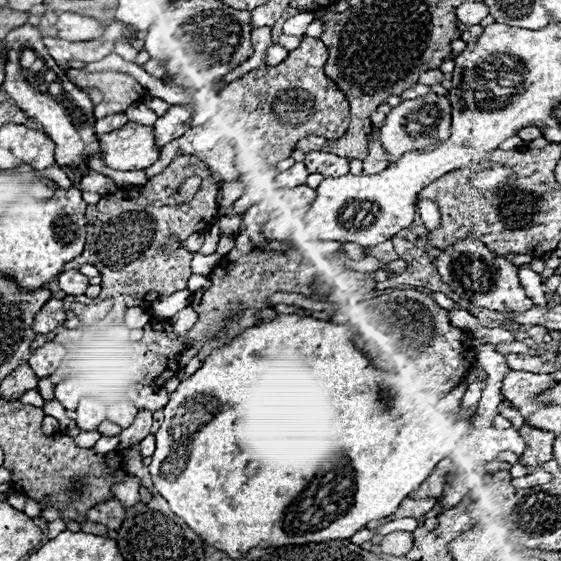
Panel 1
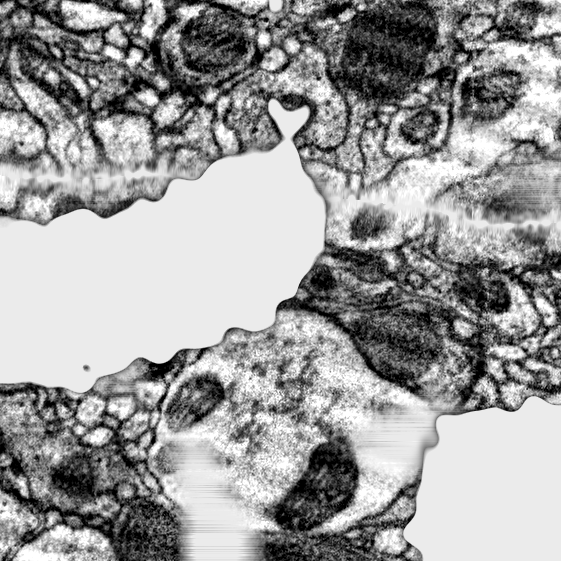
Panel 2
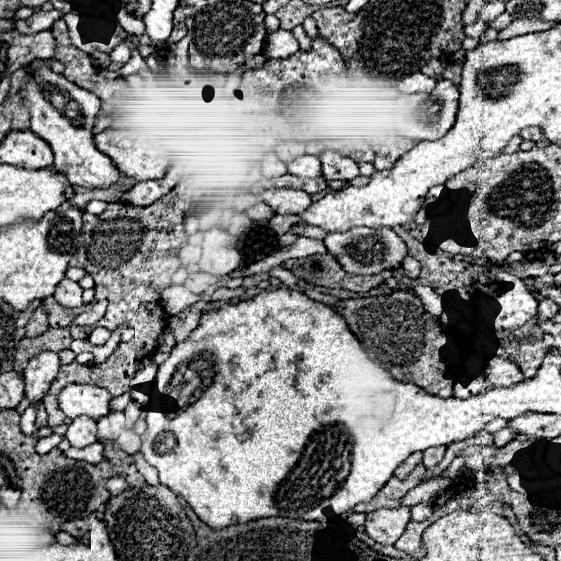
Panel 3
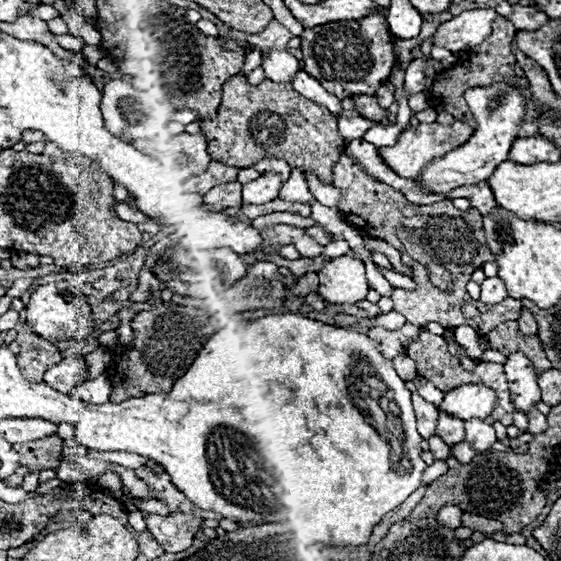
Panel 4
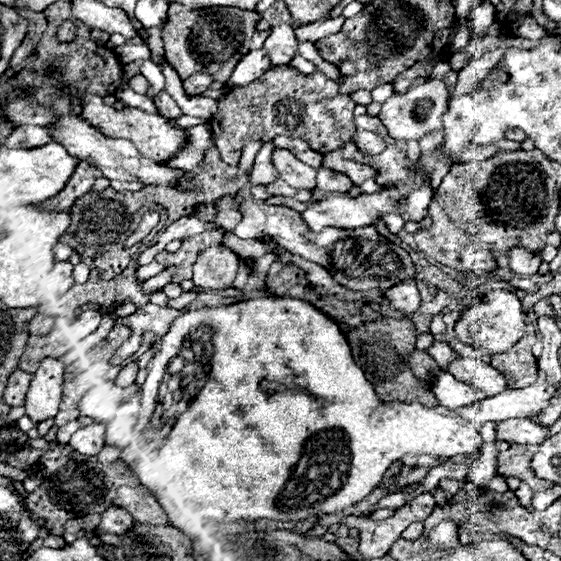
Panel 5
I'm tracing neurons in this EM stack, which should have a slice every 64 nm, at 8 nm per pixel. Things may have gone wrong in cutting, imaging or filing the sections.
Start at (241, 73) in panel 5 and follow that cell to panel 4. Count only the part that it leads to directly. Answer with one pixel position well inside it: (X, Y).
(307, 87)

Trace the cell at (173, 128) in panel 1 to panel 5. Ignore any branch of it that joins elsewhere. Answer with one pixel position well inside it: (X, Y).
(194, 86)

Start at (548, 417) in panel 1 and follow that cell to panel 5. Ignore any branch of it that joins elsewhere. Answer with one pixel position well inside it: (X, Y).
(521, 431)

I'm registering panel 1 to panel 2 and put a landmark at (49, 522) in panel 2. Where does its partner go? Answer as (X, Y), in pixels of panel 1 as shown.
(53, 536)

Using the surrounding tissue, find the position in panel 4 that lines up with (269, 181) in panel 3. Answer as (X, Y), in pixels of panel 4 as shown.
(296, 206)

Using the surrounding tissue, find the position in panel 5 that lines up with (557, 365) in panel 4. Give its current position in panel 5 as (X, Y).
(11, 363)

